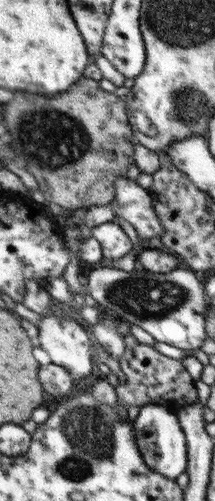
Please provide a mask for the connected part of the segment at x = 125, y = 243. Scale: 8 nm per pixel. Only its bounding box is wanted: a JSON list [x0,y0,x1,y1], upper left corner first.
[92,221,132,260]

